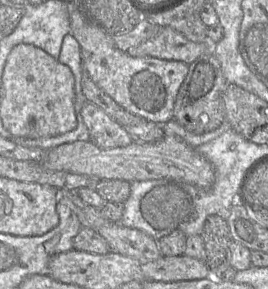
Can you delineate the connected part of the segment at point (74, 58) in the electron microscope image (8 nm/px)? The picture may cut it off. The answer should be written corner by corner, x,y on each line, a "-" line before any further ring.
67,34
62,40
62,46
58,61
70,68
75,78
75,99
74,107
75,112
81,113
81,109
85,102
87,102
86,97
82,92
82,79
85,76
84,69
82,67
82,54
80,50
80,45
72,34

